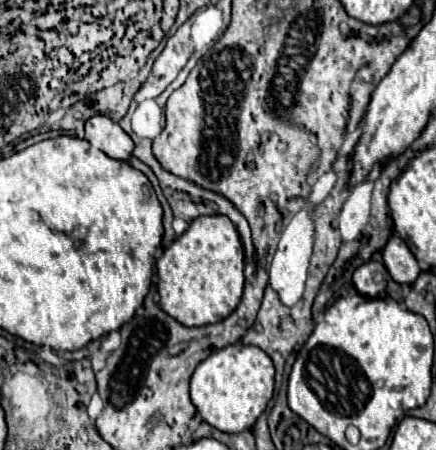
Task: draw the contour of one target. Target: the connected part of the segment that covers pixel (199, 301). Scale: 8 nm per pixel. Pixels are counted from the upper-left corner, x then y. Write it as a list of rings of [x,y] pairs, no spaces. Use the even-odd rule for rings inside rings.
[[[224,215],[194,219],[188,231],[168,249],[164,249],[162,257],[156,261],[156,275],[162,311],[184,327],[202,327],[226,319],[238,307],[244,289],[244,251],[238,239],[238,231],[234,231],[234,225]]]

